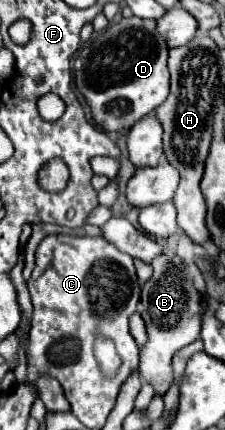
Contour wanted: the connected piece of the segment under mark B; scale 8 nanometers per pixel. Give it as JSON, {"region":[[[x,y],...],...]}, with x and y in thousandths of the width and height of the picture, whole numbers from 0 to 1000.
{"region":[[[720,591],[684,600],[676,623],[684,637],[631,670],[622,735],[649,749],[658,795],[622,805],[622,879],[684,902],[693,921],[729,921],[773,888],[764,828],[800,809],[880,791],[898,707],[889,707],[889,684],[853,660],[853,642],[800,600]]]}

